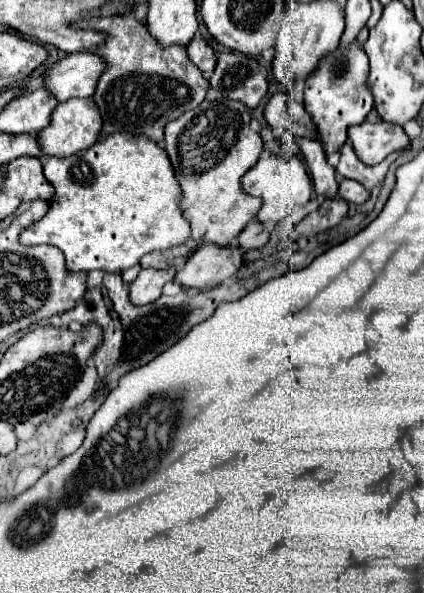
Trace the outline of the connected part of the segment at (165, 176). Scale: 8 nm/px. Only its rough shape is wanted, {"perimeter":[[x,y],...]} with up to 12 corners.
{"perimeter":[[111,134],[45,158],[23,246],[123,272],[191,228],[163,148]]}

